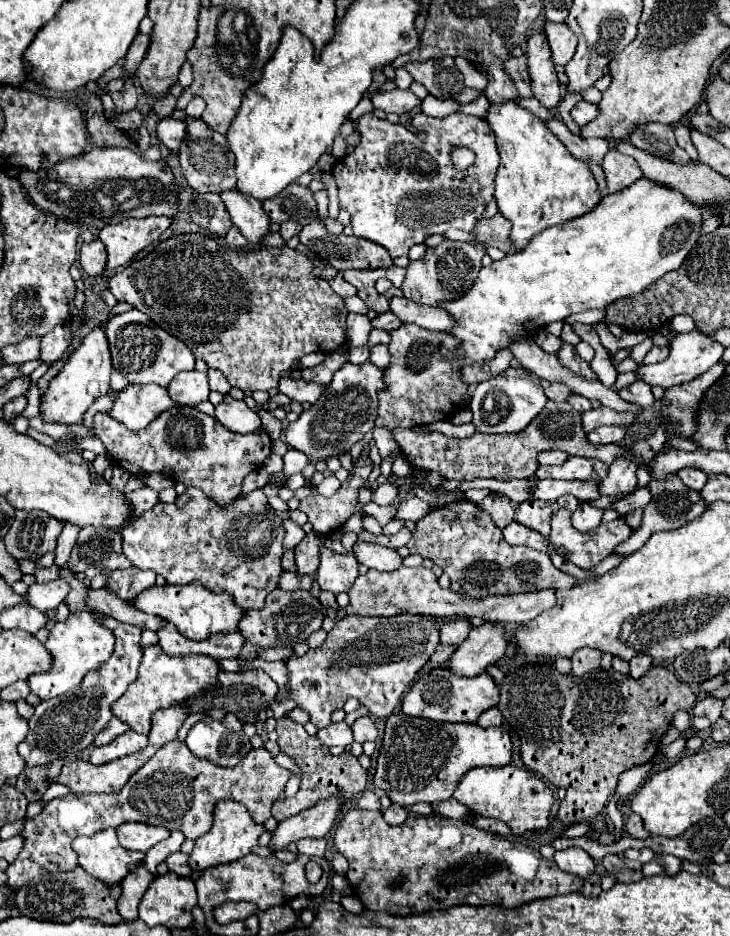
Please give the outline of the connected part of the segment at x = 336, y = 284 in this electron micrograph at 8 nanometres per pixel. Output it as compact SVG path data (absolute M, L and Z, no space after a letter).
M338 273L334 279L330 279L330 287L332 287L340 297L352 297L352 295L356 295L356 287L352 287L352 283L348 283L340 273Z

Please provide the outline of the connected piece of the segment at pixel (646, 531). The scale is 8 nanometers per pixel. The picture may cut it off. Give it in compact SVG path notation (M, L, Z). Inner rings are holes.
M668 475L666 479L652 479L650 481L650 493L652 493L652 501L644 507L644 519L642 519L642 525L624 541L620 543L620 547L616 547L614 555L620 555L620 557L628 557L632 555L634 551L638 551L652 533L656 531L670 531L670 529L678 529L682 525L686 525L688 521L696 519L698 515L704 513L706 509L706 501L702 499L700 493L688 489L682 485L682 481L678 479L678 475Z

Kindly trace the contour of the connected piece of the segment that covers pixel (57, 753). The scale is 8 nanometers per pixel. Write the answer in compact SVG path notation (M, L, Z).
M68 567L60 569L60 579L64 579L70 587L68 591L68 599L64 599L64 603L68 605L70 613L76 611L88 611L94 615L94 619L108 627L114 637L116 637L116 647L112 657L100 665L100 669L90 671L84 681L80 683L80 687L76 691L70 691L68 695L60 695L56 699L48 699L48 701L40 701L36 705L36 713L30 717L28 725L30 731L26 735L26 739L18 745L20 755L24 757L28 767L36 767L36 765L46 765L52 763L56 759L64 759L70 761L76 757L78 751L94 745L96 735L106 727L106 723L112 719L112 703L116 699L120 699L124 695L124 691L136 681L138 675L138 665L142 659L142 647L140 647L140 637L142 637L142 629L136 625L126 625L120 623L112 617L100 615L98 611L92 611L86 601L88 601L88 587L84 581L80 581L78 577L72 575L72 571L68 571Z

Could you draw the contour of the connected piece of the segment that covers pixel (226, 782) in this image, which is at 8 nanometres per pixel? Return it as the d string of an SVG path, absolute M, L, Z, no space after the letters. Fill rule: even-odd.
M184 741L166 743L146 765L142 765L122 791L110 795L80 795L68 793L66 797L52 799L40 815L28 819L22 831L24 849L18 859L8 867L8 885L18 889L32 877L46 873L72 871L78 865L78 855L72 849L72 839L78 835L94 835L108 827L118 827L128 821L162 825L168 831L182 831L186 839L198 839L212 827L212 815L218 801L232 799L244 803L256 823L270 817L270 807L284 791L290 771L280 767L270 751L252 749L236 767L216 767L208 759L200 759L188 751Z

